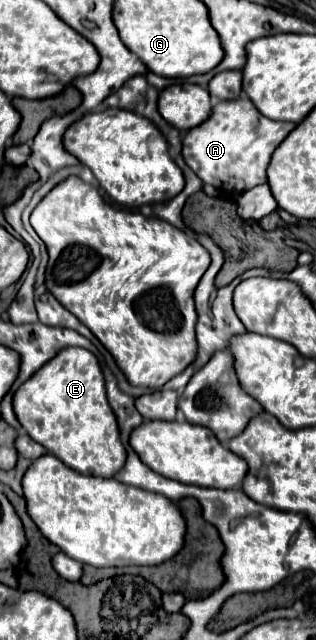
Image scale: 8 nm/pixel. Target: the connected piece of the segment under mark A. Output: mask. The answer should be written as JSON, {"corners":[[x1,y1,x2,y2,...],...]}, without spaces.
{"corners":[[246,96,222,100,212,108,212,114,204,124,186,132,182,156,204,184,212,184,220,190,236,188,238,192,246,192,258,184,266,184,270,156,294,126,296,124,292,122,278,122,262,116]]}

